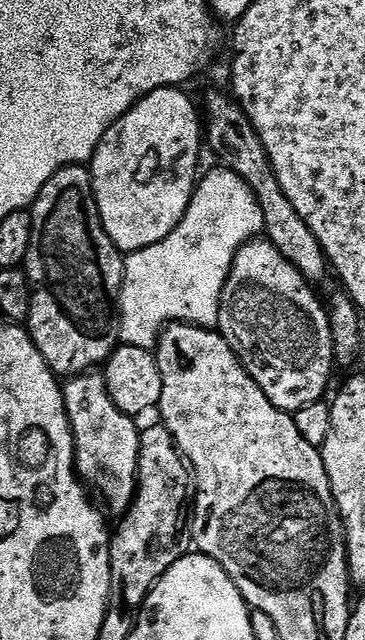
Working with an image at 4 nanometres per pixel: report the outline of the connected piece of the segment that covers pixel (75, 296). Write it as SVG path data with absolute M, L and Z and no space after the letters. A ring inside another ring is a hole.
M72 166L61 169L63 176L57 173L53 178L49 178L47 185L41 190L41 194L31 205L29 211L33 222L33 238L29 246L25 271L31 283L31 309L25 321L25 327L30 332L37 350L41 350L41 358L50 366L52 372L60 378L70 378L86 373L88 370L95 370L98 366L106 365L110 360L112 352L120 347L121 337L119 335L119 322L121 313L119 311L119 293L123 290L123 266L125 263L124 253L119 251L119 247L111 241L105 226L101 222L101 214L97 210L97 198L93 194L91 185L91 174L86 167Z

